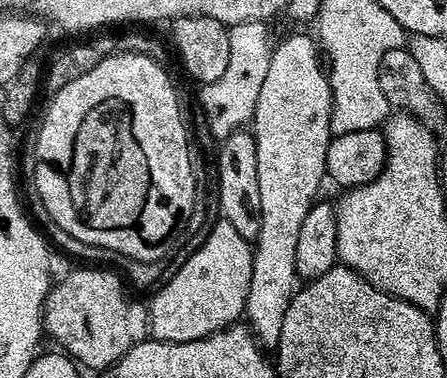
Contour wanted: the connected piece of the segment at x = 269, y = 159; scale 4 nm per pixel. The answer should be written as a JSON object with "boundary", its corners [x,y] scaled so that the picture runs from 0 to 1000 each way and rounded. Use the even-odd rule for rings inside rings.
{"boundary":[[[649,95],[611,119],[600,196],[570,275],[564,347],[573,376],[573,460],[582,471],[582,619],[566,648],[564,746],[555,746],[555,788],[546,828],[548,854],[588,923],[620,923],[626,870],[635,865],[635,831],[644,799],[658,786],[671,743],[662,714],[662,638],[671,622],[671,595],[689,556],[714,526],[711,495],[732,474],[729,410],[743,368],[738,357],[738,304],[743,302],[743,249],[732,183],[711,161],[716,127],[702,119],[705,98]]]}

